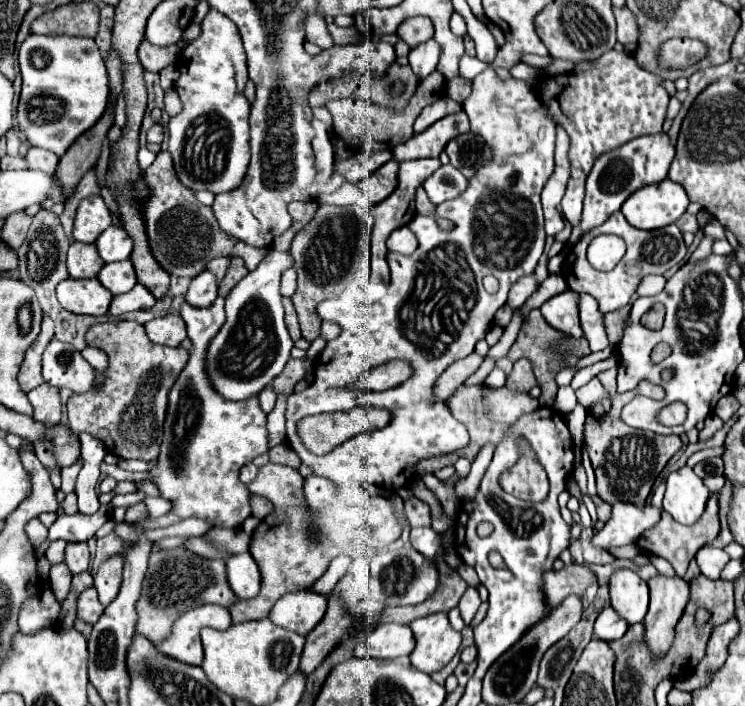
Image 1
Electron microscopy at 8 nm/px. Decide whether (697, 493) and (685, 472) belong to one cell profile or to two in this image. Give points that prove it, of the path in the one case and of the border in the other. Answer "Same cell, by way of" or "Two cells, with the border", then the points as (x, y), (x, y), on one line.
Same cell, by way of (695, 483)

